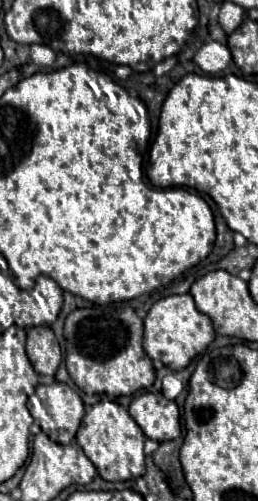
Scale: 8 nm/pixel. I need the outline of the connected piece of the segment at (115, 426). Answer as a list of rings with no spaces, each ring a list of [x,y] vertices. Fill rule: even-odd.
[[[99,401],[85,413],[77,431],[77,443],[105,481],[129,481],[145,473],[145,435],[129,413],[113,401]]]

